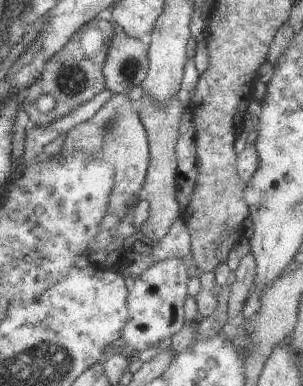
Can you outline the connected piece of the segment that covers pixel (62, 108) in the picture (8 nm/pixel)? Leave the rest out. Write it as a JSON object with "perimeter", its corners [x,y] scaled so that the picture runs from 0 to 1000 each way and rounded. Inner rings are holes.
{"perimeter":[[[277,67],[267,80],[251,83],[231,98],[231,109],[145,166],[145,181],[132,202],[86,233],[86,254],[73,259],[73,269],[106,324],[152,326],[152,321],[218,301],[224,290],[238,290],[267,269],[290,264],[290,259],[304,259],[310,249],[347,231],[340,161],[350,155],[353,127],[330,130],[310,145],[284,145],[271,135],[271,119],[264,119],[267,85],[284,83],[290,75],[294,67]],[[145,244],[172,246],[185,262],[182,277],[165,290],[149,293],[116,275],[119,259]]]}

